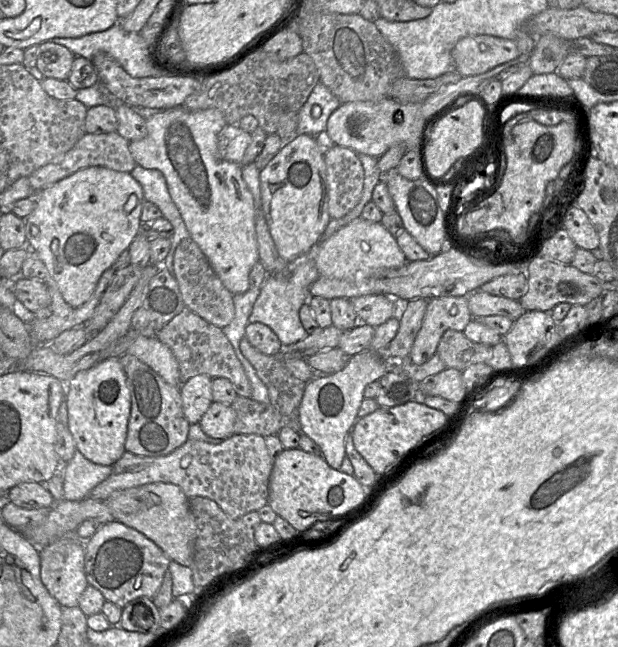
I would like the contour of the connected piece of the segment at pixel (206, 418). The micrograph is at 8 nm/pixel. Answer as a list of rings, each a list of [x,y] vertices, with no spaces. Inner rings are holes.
[[[213,402],[198,424],[207,436],[225,440],[234,435],[234,422],[235,413],[231,406]]]

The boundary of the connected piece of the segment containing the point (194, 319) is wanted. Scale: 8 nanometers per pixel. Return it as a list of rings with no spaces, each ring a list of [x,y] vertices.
[[[186,306],[156,333],[156,338],[169,347],[179,370],[181,383],[197,375],[225,378],[231,382],[238,396],[251,398],[251,385],[222,328],[201,318]]]

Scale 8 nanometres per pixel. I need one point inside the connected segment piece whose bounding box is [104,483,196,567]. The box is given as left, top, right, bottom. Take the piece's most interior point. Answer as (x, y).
(160, 511)

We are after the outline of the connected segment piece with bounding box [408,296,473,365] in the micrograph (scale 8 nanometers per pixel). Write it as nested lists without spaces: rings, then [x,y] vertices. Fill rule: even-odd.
[[[468,296],[428,300],[422,326],[413,342],[408,360],[415,365],[424,364],[436,353],[446,330],[463,331],[472,319]]]

